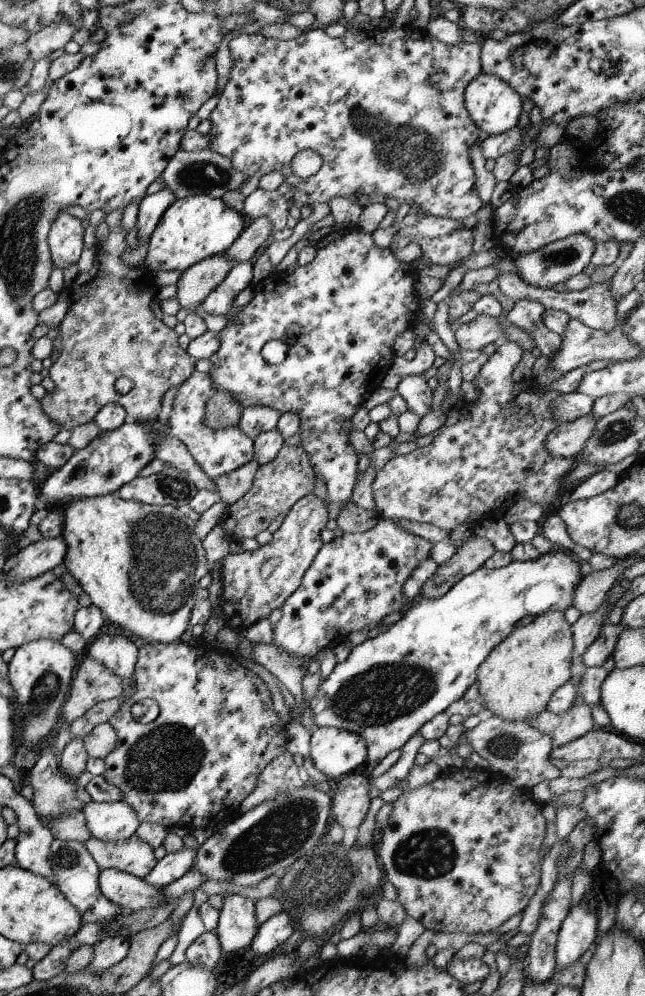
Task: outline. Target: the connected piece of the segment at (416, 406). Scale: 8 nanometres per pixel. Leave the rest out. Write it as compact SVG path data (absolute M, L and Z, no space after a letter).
M403 376L397 383L398 396L403 398L407 411L419 416L419 420L430 411L432 391L426 384L426 376Z

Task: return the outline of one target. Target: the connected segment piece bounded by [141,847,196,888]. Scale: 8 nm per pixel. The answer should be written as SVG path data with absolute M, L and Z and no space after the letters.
M183 847L175 853L167 853L141 880L155 888L167 886L192 869L195 852L196 850L193 848Z

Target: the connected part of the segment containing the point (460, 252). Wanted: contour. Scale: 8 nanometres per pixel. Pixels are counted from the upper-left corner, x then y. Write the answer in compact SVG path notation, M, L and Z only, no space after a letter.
M459 228L444 236L416 238L422 257L431 265L450 267L455 262L465 261L472 253L474 232Z

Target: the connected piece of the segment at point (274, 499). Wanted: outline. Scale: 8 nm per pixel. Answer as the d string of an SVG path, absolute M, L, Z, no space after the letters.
M298 445L282 446L271 462L258 466L249 490L224 509L218 522L223 524L227 540L239 543L241 538L255 538L258 533L267 529L276 516L289 511L299 498L312 494L313 482L315 478L313 468L309 464L309 456Z

